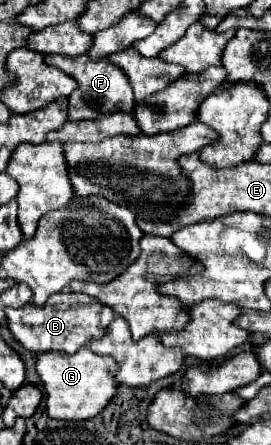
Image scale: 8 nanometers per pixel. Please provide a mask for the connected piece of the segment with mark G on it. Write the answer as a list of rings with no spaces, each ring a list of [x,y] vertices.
[[[81,347],[73,355],[45,353],[37,359],[37,373],[47,391],[47,413],[53,419],[63,421],[85,421],[101,413],[115,397],[119,383],[115,381],[117,363],[109,357],[93,353],[89,347]]]

